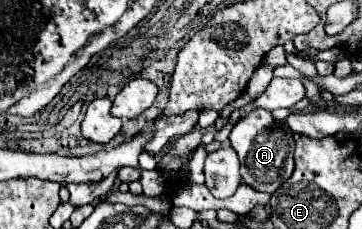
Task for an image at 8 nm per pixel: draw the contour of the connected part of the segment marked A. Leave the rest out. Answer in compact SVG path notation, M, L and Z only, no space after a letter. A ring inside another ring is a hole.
M254 109L230 131L230 143L240 157L242 181L256 191L274 193L294 171L294 139L286 123L276 123L266 109Z

